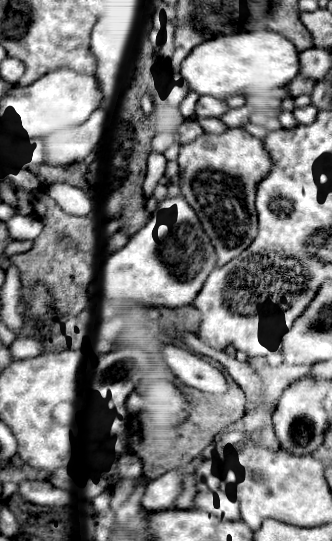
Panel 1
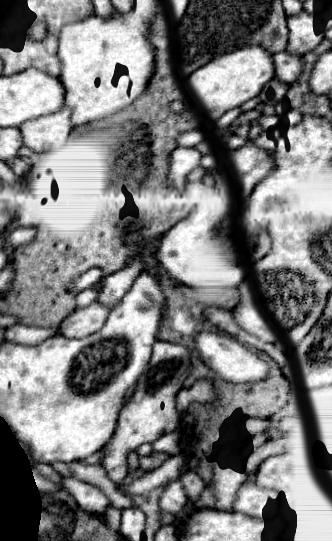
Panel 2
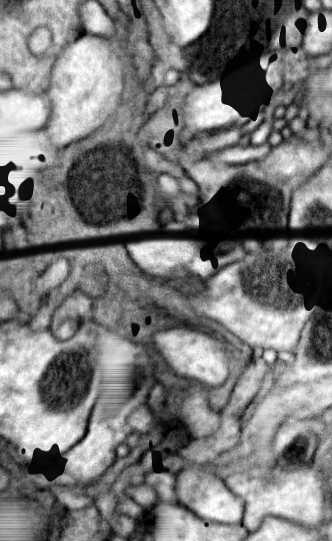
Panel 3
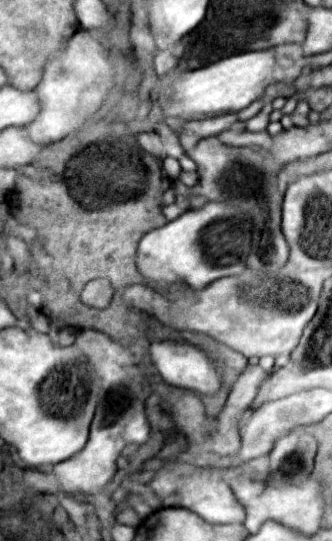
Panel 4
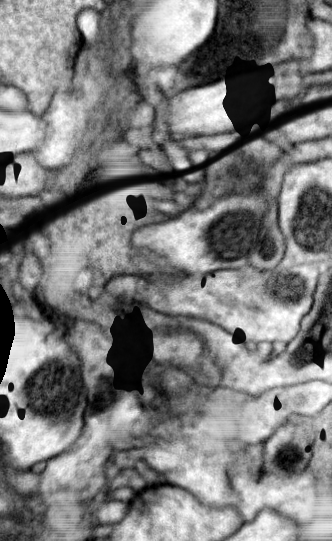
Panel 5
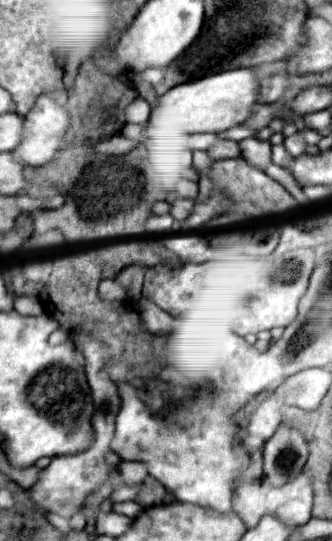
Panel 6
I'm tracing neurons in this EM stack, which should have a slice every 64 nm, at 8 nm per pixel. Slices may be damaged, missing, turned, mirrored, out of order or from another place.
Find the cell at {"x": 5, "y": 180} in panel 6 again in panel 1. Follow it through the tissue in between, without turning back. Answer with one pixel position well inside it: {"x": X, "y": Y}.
{"x": 64, "y": 147}

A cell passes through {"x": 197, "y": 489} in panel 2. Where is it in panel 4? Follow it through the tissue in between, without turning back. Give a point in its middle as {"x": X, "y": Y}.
{"x": 205, "y": 493}

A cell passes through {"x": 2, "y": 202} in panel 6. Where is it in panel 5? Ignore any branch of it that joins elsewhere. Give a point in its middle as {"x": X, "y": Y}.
{"x": 6, "y": 219}

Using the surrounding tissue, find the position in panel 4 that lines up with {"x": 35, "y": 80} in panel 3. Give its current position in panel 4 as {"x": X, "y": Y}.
{"x": 28, "y": 73}

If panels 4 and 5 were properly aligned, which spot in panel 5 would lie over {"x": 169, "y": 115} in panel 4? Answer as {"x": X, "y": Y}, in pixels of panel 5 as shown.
{"x": 177, "y": 131}

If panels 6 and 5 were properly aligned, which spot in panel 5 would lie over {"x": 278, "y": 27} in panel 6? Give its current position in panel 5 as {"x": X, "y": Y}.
{"x": 280, "y": 29}

